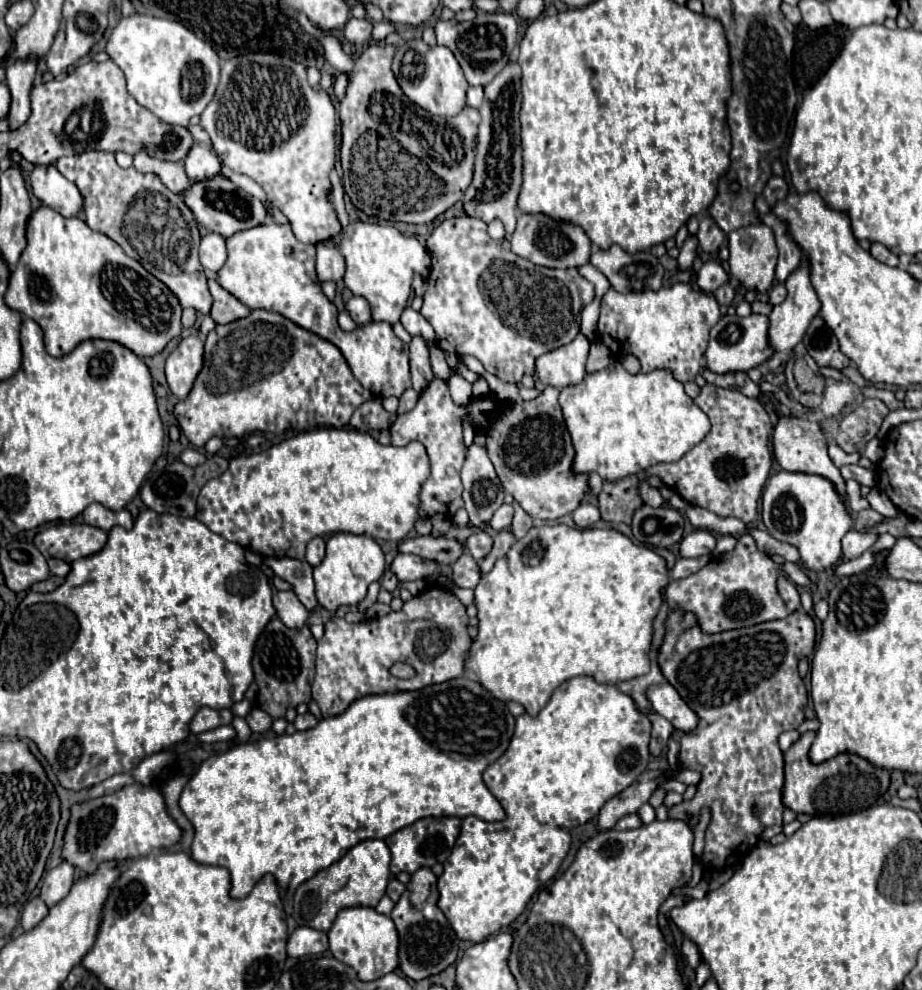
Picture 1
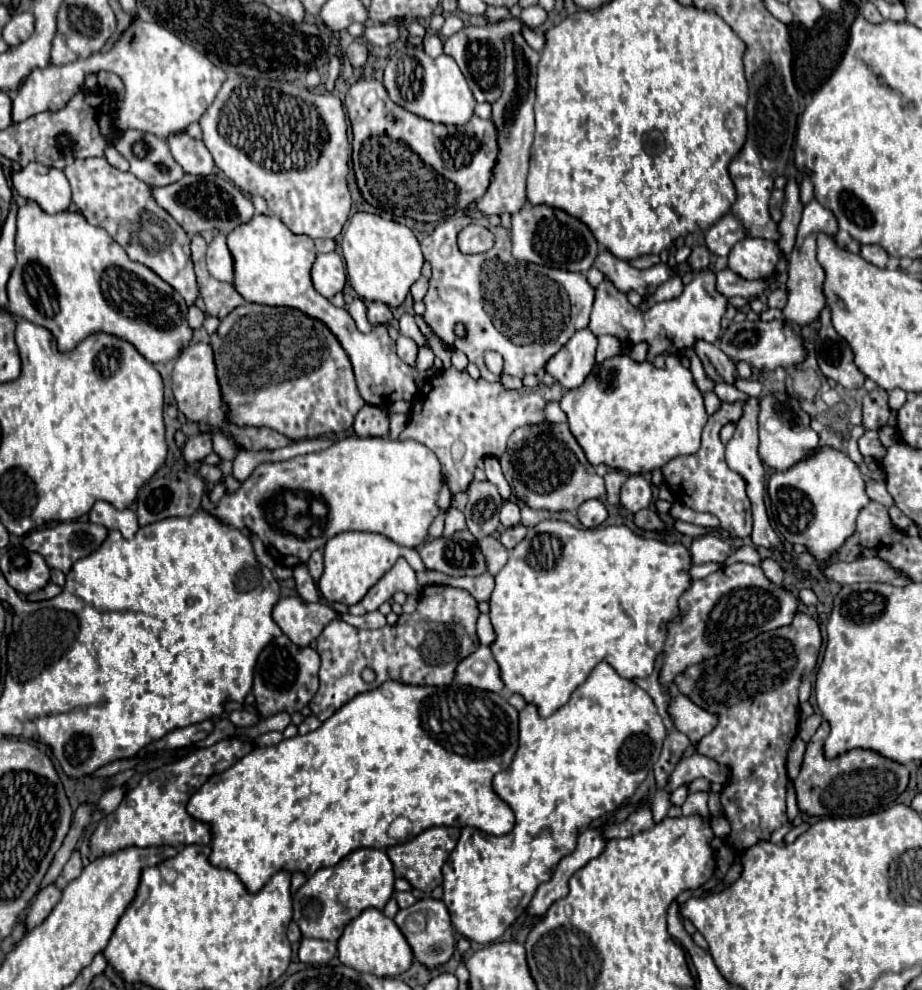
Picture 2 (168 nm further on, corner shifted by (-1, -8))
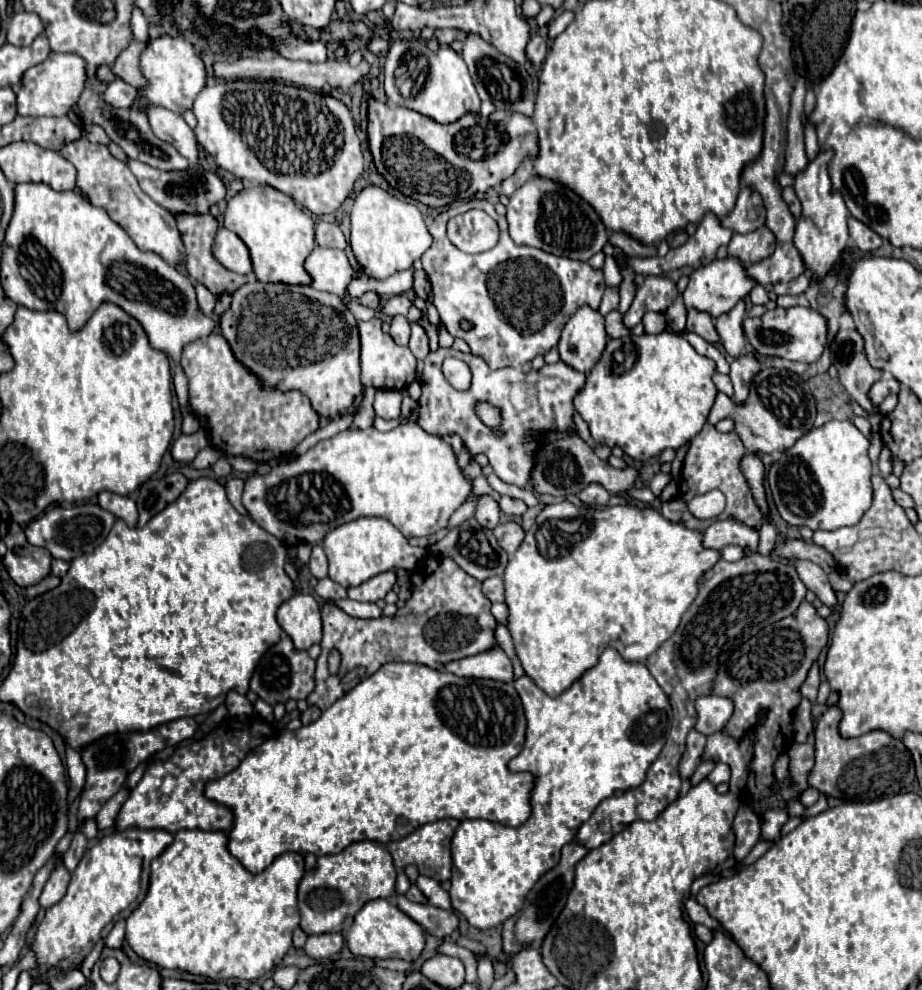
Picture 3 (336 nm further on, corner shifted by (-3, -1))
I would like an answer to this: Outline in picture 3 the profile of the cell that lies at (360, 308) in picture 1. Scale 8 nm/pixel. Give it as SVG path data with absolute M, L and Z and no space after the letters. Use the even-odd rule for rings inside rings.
M401 294L401 296L391 296L391 298L387 298L385 304L383 304L383 312L389 314L389 316L397 316L397 314L407 316L409 308L411 308L411 300L409 300L405 294Z

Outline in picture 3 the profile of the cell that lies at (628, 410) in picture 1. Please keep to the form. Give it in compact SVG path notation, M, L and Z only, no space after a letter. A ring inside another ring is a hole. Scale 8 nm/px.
M659 332L659 334L643 334L643 336L629 334L623 338L611 338L607 342L601 360L587 374L583 390L575 396L575 408L589 424L591 436L599 444L621 446L629 458L643 462L653 456L659 456L667 448L677 450L679 446L687 444L701 432L717 396L713 374L715 362L707 356L697 354L695 348L677 334Z

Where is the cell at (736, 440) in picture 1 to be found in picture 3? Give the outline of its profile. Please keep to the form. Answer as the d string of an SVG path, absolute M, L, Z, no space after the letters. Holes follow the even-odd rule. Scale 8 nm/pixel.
M705 424L703 430L691 440L691 448L687 452L687 460L683 464L683 476L679 482L679 495L669 501L662 502L662 515L672 522L681 522L687 528L692 527L691 529L703 531L705 529L703 526L706 524L692 516L688 511L687 501L699 496L699 494L705 494L709 490L719 488L727 498L727 510L721 514L721 518L735 516L737 520L745 522L747 526L759 526L759 522L763 520L763 514L761 514L761 508L757 506L757 502L749 490L747 478L743 476L743 470L739 466L743 456L745 456L745 450L743 450L743 444L737 438L737 434L721 434L711 424Z

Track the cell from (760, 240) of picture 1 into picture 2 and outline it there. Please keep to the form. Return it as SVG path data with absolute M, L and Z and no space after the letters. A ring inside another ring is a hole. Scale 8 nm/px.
M745 237L729 253L729 269L743 279L765 279L779 263L775 241Z

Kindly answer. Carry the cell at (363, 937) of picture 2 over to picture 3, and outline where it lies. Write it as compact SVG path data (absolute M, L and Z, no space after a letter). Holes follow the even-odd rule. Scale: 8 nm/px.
M385 898L369 900L355 914L355 922L351 924L351 928L347 932L343 932L343 936L345 936L345 942L347 942L349 950L355 956L365 956L365 958L415 960L425 948L425 932L423 932L423 928Z

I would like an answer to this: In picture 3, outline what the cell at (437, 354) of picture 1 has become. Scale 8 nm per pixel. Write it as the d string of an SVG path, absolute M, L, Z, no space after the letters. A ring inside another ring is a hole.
M411 324L411 338L409 338L409 350L417 360L423 360L429 354L429 338L425 330L419 324Z

